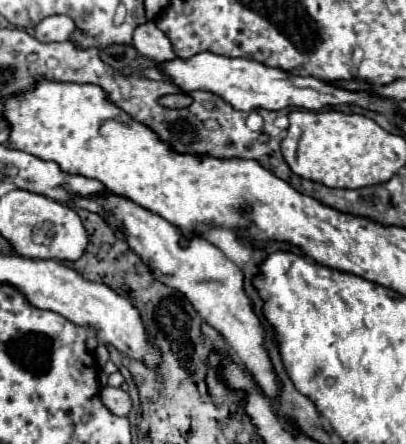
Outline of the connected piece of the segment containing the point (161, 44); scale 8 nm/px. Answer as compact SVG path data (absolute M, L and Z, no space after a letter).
M144 22L144 24L136 26L132 44L140 54L144 54L156 62L166 62L166 60L174 58L170 40L164 36L164 32L160 32L156 28L154 22Z

